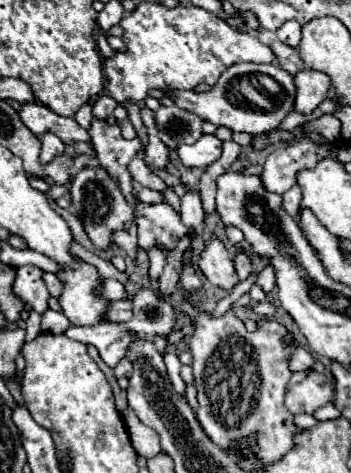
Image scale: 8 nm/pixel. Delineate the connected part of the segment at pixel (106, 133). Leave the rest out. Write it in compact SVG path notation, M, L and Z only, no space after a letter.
M118 106L114 110L114 118L116 118L116 126L110 126L108 122L102 122L102 120L92 120L92 128L88 130L92 136L90 144L96 150L96 158L98 158L100 166L104 170L108 170L108 174L114 180L118 180L124 196L130 200L134 196L134 182L132 182L132 176L128 174L126 166L140 150L140 140L122 138L120 126L118 126L118 122L122 122L126 118L126 110L122 106Z

